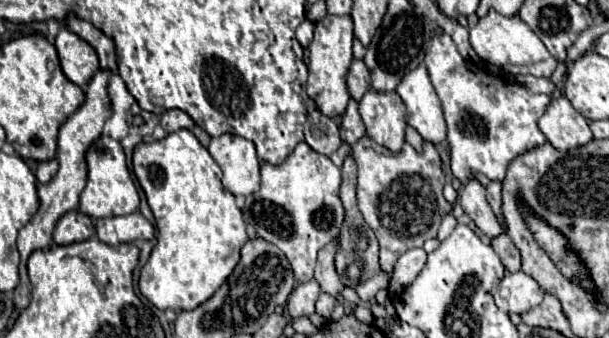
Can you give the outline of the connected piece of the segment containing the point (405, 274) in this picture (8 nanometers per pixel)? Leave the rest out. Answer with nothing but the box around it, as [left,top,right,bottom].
[389,248,427,296]

